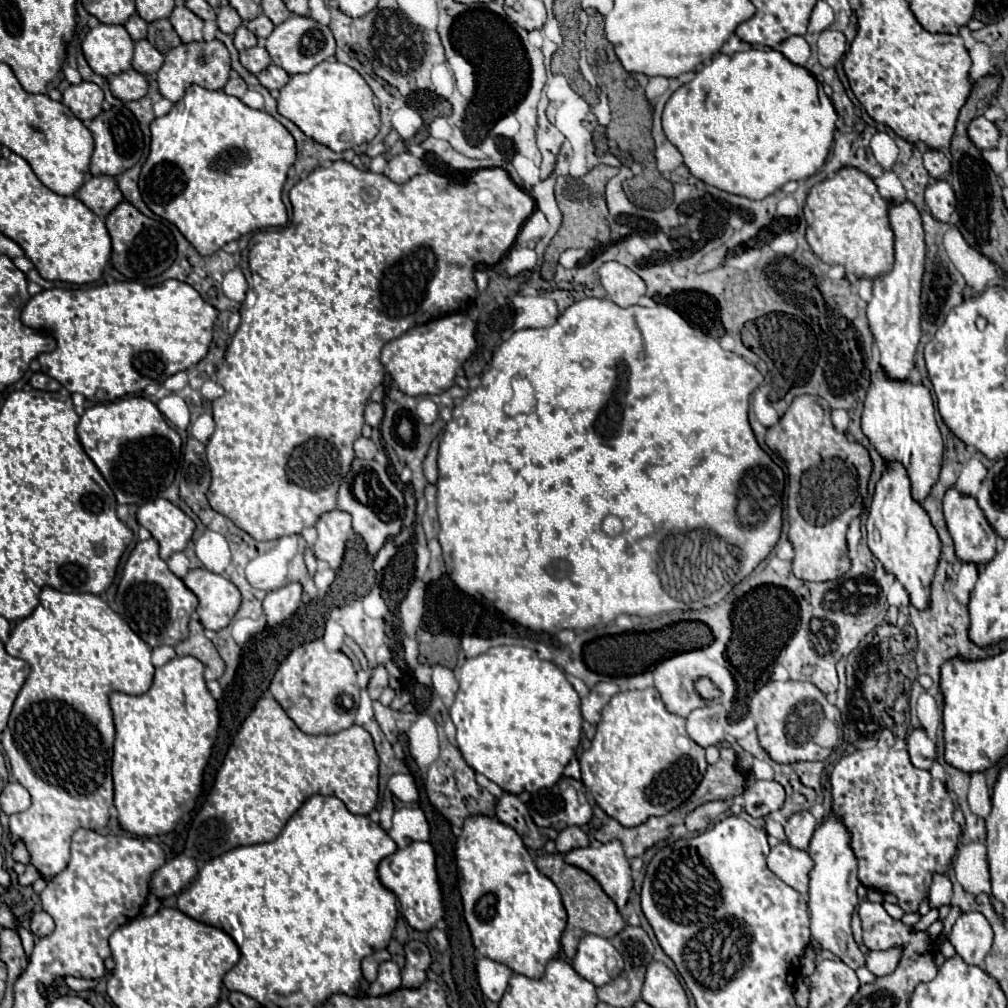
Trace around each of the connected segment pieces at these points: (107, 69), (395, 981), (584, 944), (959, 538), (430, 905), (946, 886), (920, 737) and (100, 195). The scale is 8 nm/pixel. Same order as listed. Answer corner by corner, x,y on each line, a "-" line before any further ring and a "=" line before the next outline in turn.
98,24
82,42
86,62
100,76
126,72
132,66
132,50
134,42
124,26
=
392,960
382,962
380,970
378,970
378,978
370,984
368,994
370,996
382,996
382,994
390,994
396,988
400,988
400,968
398,968
398,964
394,964
=
586,934
578,944
578,954
572,966
594,986
604,986
622,972
624,962
610,940
596,934
=
956,488
948,490
944,496
944,520
948,526
948,532
954,540
954,548
956,548
956,556
960,562
972,562
976,566
990,562
990,558
994,558
996,554
996,534
990,528
988,520
984,518
982,510
978,508
976,500
972,496
962,496
956,492
=
412,842
404,850
396,850
392,856
384,858
378,868
382,884
392,890
400,902
400,910
406,918
406,922
418,930
426,932
436,926
436,922
442,918
442,894
440,884
436,876
436,858
434,850
428,842
=
936,874
930,886
930,908
950,904
950,898
952,898
952,884
948,874
=
924,728
912,730
910,736
906,738
906,742
908,742
908,754
910,754
912,764
916,768
930,770
936,760
936,746
930,740
930,736
926,734
926,730
=
92,176
84,182
78,192
78,198
100,218
106,218
114,206
122,202
122,192
116,184
114,192
114,178
112,176

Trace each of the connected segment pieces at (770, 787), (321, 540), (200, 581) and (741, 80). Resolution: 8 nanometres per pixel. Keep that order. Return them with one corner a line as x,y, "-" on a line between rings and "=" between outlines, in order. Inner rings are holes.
756,780
748,784
744,790
744,808
750,816
760,818
768,816
774,810
780,810
784,804
784,788
778,782
766,782
766,780
=
332,510
332,512
324,514
316,524
318,540
314,542
312,552
318,560
326,562
332,570
338,570
344,560
344,548
346,548
348,536
352,532
350,520
352,520
350,514
=
196,568
184,576
184,584
198,596
196,612
204,628
222,630
230,624
240,606
240,590
232,580
206,568
=
732,34
722,46
724,54
718,54
704,64
692,82
680,86
670,96
664,106
662,126
666,138
684,156
684,164
692,176
724,192
750,200
762,200
780,190
788,180
804,180
812,176
824,164
834,140
836,110
832,106
826,110
822,108
818,98
818,82
806,68
794,66
788,58
771,48
748,48
750,46
746,42
-
760,158
776,158
776,176
766,164
760,162

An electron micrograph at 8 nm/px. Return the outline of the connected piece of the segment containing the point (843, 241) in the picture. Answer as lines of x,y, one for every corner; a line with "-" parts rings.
842,168
832,178
812,186
806,198
804,218
807,223
806,240
822,262
840,264
848,274
870,280
890,272
890,266
894,264
894,232
888,222
888,202
880,196
874,180
868,174
856,168

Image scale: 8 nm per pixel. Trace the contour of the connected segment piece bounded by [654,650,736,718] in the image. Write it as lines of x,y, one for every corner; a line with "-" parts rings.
690,650
690,652
674,654
672,658
660,662
660,664
656,666
656,670
654,670
654,686
656,686
656,690
660,692
666,708
668,708
672,714
678,714
678,716
686,718
692,710
696,710
696,708
700,708
700,706
706,704
706,700
704,700
704,698
696,692
696,688
694,688
694,682
696,682
698,678
702,678
702,676
708,676
708,678
720,688
722,694
720,694
718,700
720,700
722,704
730,704
730,702
732,702
732,698
734,698
734,694
736,694
736,684
734,684
732,674
730,674
724,666
720,666
718,662
710,660
710,658
704,654
704,650

